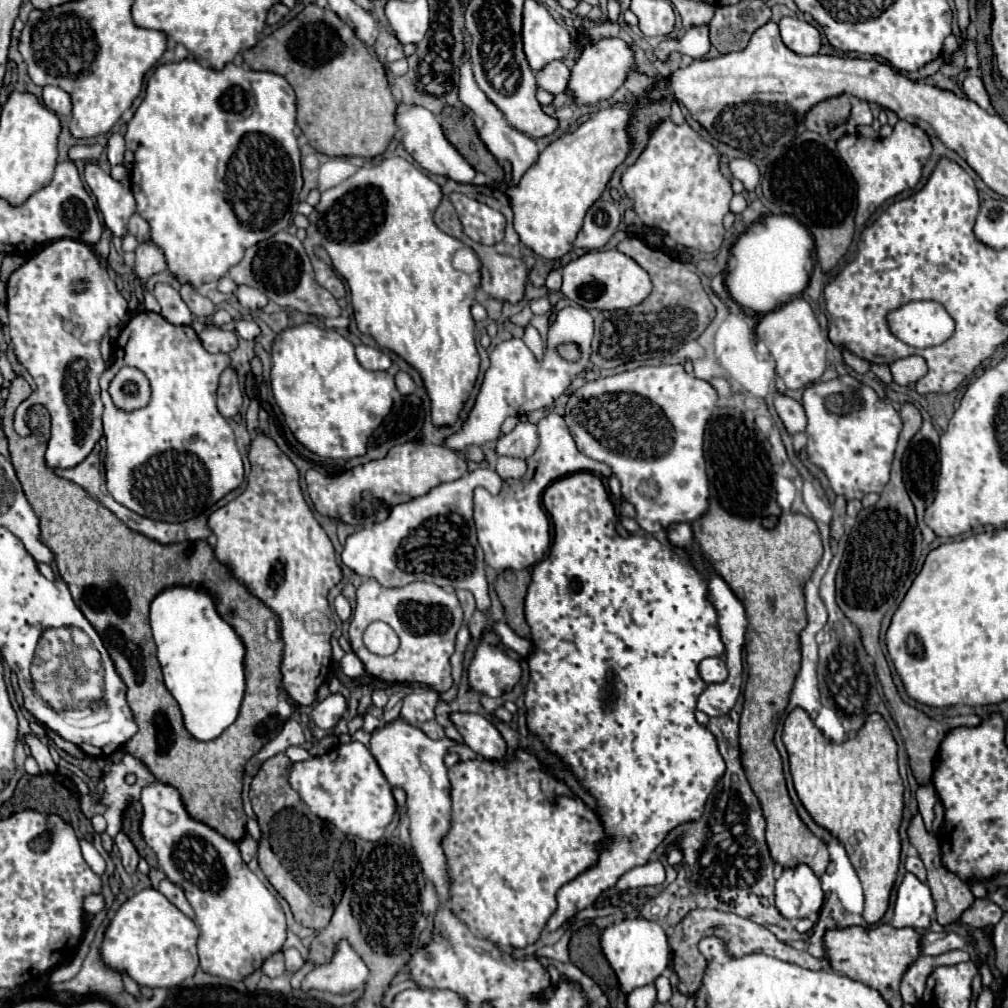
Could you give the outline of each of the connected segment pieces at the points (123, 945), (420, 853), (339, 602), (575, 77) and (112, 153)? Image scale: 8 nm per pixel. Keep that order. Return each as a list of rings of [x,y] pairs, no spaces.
[[[145,888],[127,898],[109,922],[103,942],[101,960],[111,970],[125,970],[139,986],[171,988],[191,978],[199,966],[197,960],[197,926],[181,914],[159,890]]]
[[[389,722],[379,726],[371,734],[369,750],[381,766],[385,778],[407,792],[407,814],[411,820],[411,844],[423,866],[427,880],[435,886],[441,900],[449,902],[449,876],[445,866],[445,854],[441,850],[441,838],[449,830],[450,781],[448,768],[444,763],[445,754],[451,747],[451,739],[431,740],[419,728],[407,722]]]
[[[339,594],[335,598],[335,612],[337,612],[337,616],[341,620],[347,620],[351,616],[351,606],[349,606],[349,602],[347,602],[347,598],[343,594]]]
[[[609,38],[609,40],[599,40],[595,44],[589,44],[585,46],[575,66],[571,68],[567,92],[571,92],[573,102],[579,106],[595,106],[601,100],[609,100],[613,92],[625,82],[631,64],[633,64],[633,52],[619,38]]]
[[[113,132],[107,140],[107,154],[109,154],[109,162],[111,166],[115,164],[123,164],[123,154],[125,154],[125,140],[119,132]]]

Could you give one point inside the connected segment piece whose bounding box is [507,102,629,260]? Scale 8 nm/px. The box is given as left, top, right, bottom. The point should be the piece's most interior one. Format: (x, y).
(549, 203)

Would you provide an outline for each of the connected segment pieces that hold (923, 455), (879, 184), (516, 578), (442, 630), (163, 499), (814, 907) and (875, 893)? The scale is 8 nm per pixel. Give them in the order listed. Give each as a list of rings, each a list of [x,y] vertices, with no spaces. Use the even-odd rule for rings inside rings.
[[[925,420],[921,430],[909,442],[909,448],[903,456],[903,482],[917,510],[917,522],[923,532],[923,540],[927,544],[935,540],[935,534],[925,526],[923,514],[925,506],[933,500],[937,470],[939,470],[939,434],[935,426],[929,420]]]
[[[899,120],[893,128],[893,134],[889,138],[857,138],[851,134],[845,134],[837,140],[837,152],[843,158],[843,162],[849,166],[853,178],[857,184],[857,206],[855,223],[864,226],[869,220],[869,216],[887,200],[893,198],[895,194],[915,188],[915,184],[921,178],[921,168],[925,160],[931,154],[931,142],[927,134],[909,122]]]
[[[531,570],[503,572],[497,578],[497,594],[499,600],[503,602],[507,622],[521,638],[531,638],[531,630],[523,614],[523,602],[529,582],[531,582]]]
[[[367,578],[357,590],[357,606],[349,624],[349,642],[371,676],[393,684],[417,682],[443,694],[453,686],[449,660],[455,652],[455,636],[461,626],[461,620],[463,610],[453,592],[447,592],[427,582],[411,582],[401,588],[383,588],[377,580]],[[375,620],[387,622],[397,632],[401,646],[395,654],[377,656],[365,648],[361,634]]]
[[[141,312],[127,324],[115,340],[113,364],[101,376],[101,398],[105,404],[103,428],[107,438],[105,448],[105,476],[111,496],[139,516],[161,522],[185,522],[207,512],[225,494],[243,482],[243,462],[235,444],[235,434],[229,422],[217,410],[217,384],[221,372],[231,364],[229,354],[209,354],[191,326],[173,326],[155,312]],[[133,366],[141,370],[151,384],[151,398],[145,408],[125,412],[111,404],[107,392],[109,380],[123,368]]]
[[[805,864],[783,870],[775,886],[775,906],[783,918],[809,918],[823,906],[823,890],[819,878]]]
[[[797,708],[785,720],[783,744],[789,752],[791,776],[801,804],[821,828],[829,830],[843,844],[863,884],[863,918],[867,924],[877,924],[889,908],[891,888],[897,880],[901,854],[899,824],[903,816],[897,744],[887,722],[879,714],[871,714],[853,740],[833,744],[815,728],[809,714]]]

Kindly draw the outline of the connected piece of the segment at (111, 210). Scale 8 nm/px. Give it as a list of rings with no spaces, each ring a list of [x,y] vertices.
[[[91,166],[85,172],[85,180],[93,194],[97,196],[97,204],[103,212],[105,224],[115,236],[125,236],[125,222],[135,212],[135,198],[121,182],[115,182],[107,172],[99,166]]]

